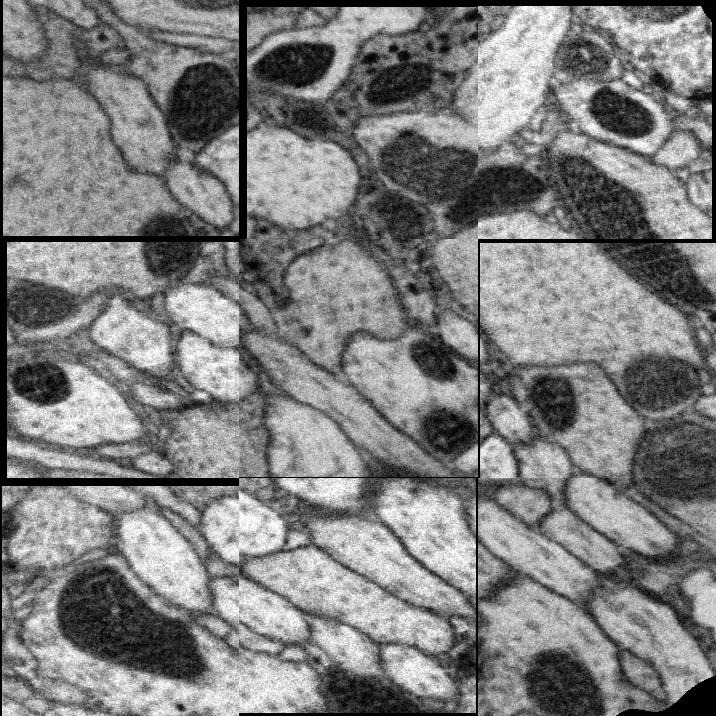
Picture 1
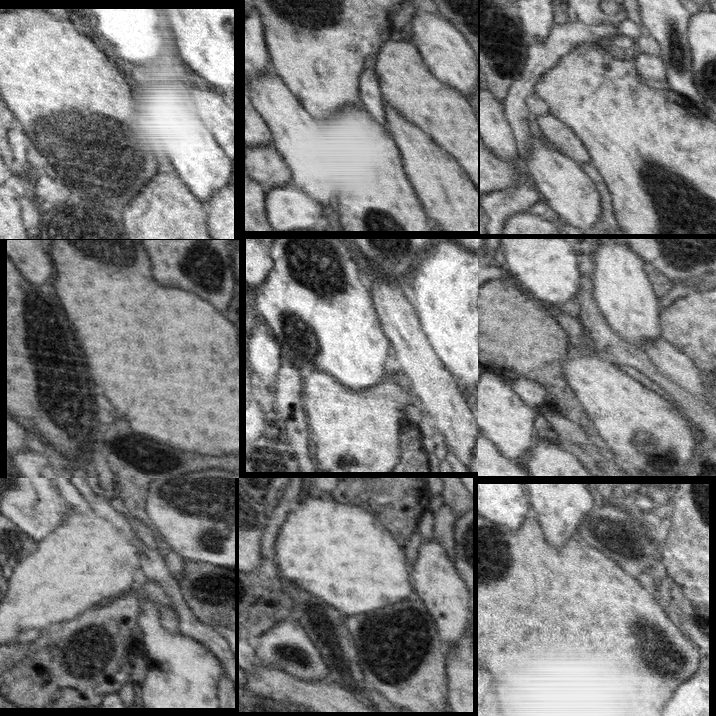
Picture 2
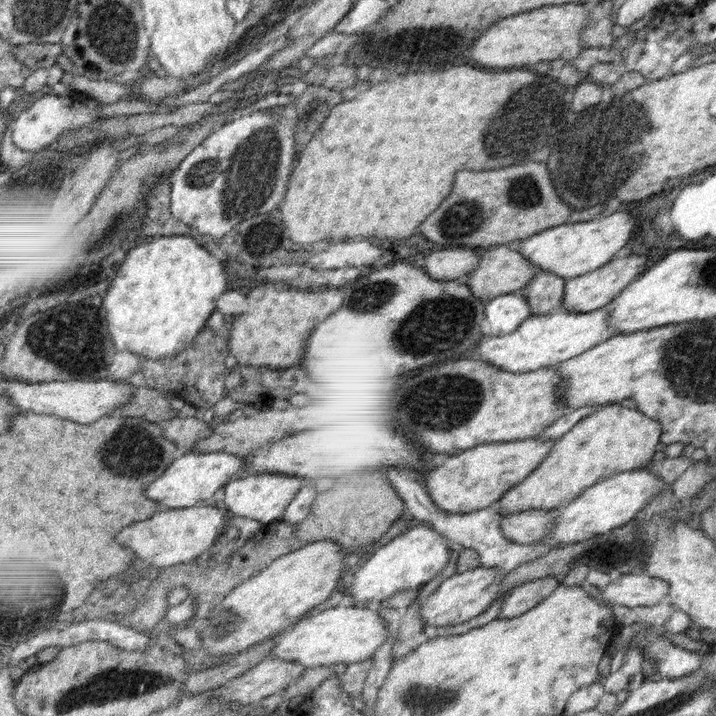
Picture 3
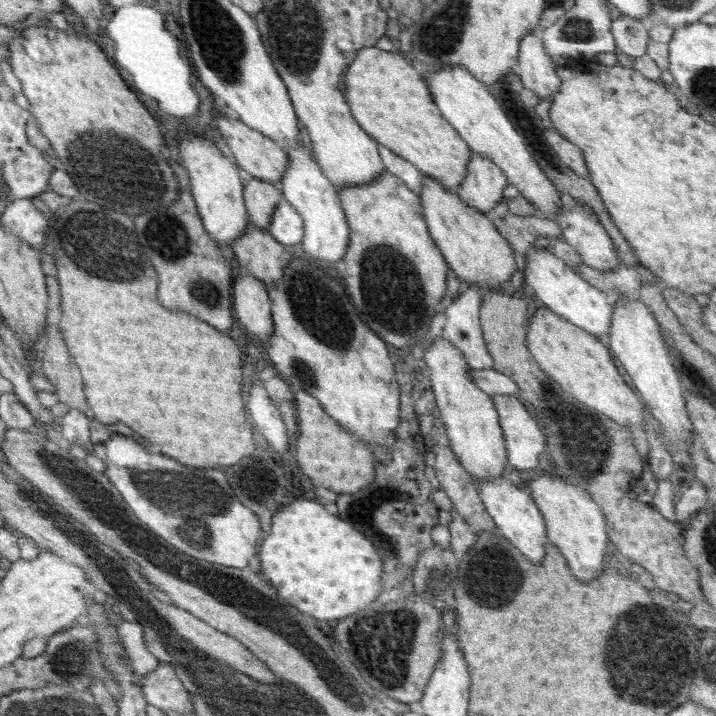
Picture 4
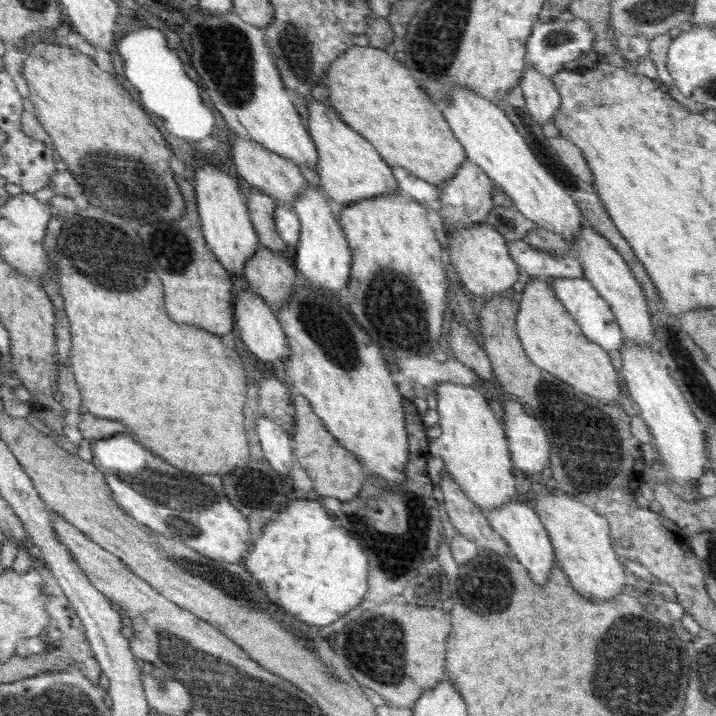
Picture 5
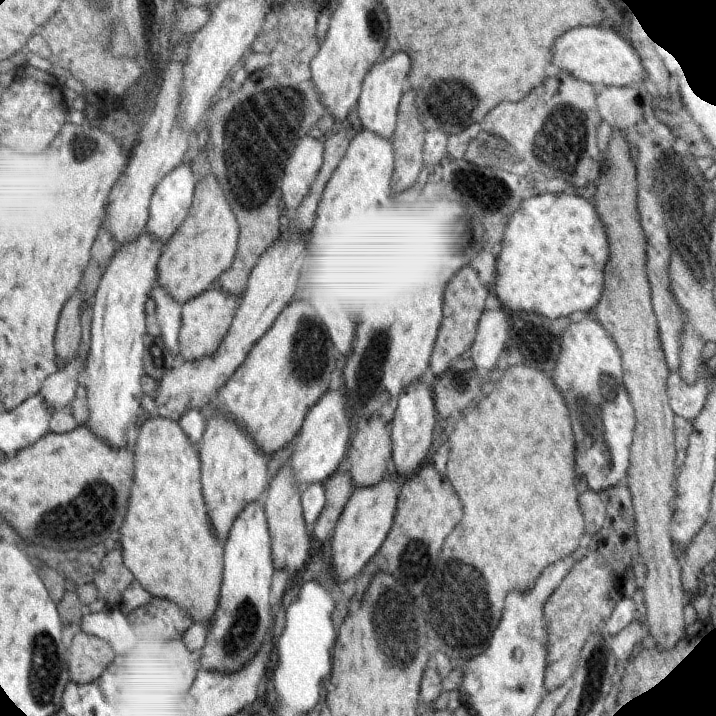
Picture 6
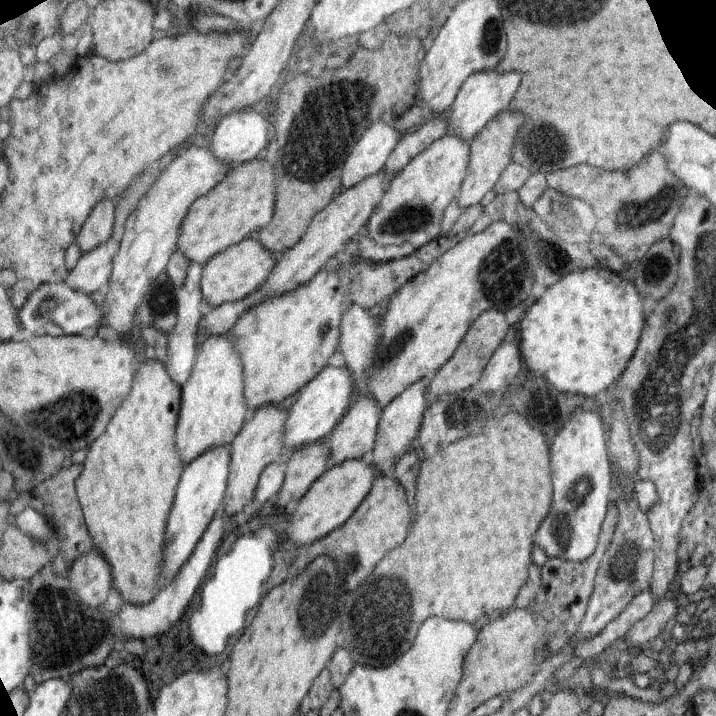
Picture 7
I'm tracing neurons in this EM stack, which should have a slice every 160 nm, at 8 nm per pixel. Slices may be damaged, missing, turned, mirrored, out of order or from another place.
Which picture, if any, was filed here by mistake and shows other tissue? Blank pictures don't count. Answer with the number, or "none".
none

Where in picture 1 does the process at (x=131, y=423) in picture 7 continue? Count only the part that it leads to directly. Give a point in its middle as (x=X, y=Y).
(x=309, y=578)

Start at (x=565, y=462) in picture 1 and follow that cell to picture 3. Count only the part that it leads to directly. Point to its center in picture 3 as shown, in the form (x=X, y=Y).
(x=502, y=270)

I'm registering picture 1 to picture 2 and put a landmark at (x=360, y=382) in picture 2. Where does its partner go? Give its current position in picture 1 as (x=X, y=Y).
(x=351, y=328)

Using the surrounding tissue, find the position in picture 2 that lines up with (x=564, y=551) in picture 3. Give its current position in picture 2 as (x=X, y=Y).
(x=512, y=115)

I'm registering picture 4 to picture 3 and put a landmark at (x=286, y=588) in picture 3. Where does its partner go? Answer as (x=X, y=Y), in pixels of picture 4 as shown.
(x=597, y=386)

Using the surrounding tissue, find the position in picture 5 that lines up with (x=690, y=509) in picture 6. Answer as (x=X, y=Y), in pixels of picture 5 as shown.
(x=20, y=495)

